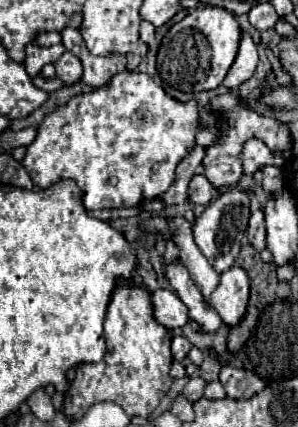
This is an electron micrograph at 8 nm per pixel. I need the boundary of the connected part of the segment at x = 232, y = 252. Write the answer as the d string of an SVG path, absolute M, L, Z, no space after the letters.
M229 188L225 192L219 194L217 200L213 200L203 214L195 220L193 226L193 236L195 236L195 244L199 246L201 254L209 260L209 264L213 266L213 270L217 270L217 274L223 274L225 270L229 270L239 254L241 248L241 238L247 230L247 220L249 220L249 194L245 190L239 188Z

